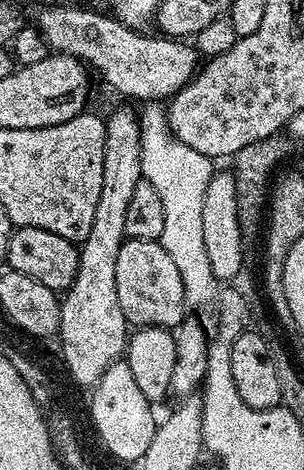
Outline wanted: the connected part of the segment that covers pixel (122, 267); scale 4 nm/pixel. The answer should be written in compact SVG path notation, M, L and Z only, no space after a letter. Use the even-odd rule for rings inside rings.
M125 239L118 250L118 271L114 278L118 282L118 303L129 325L172 330L186 319L182 277L160 240Z

